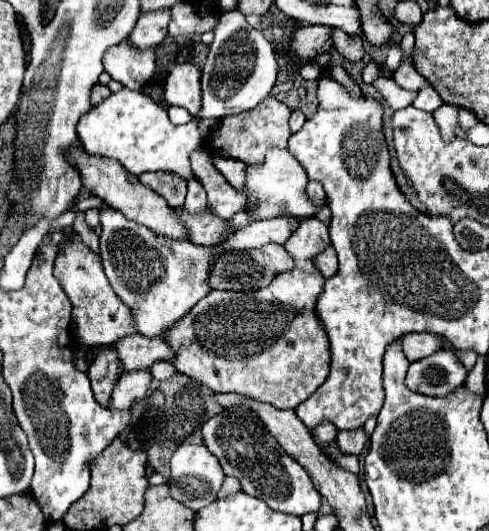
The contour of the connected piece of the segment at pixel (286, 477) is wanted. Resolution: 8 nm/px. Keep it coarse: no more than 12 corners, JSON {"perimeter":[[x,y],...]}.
{"perimeter":[[240,405],[202,425],[244,493],[280,513],[318,511],[308,473]]}

